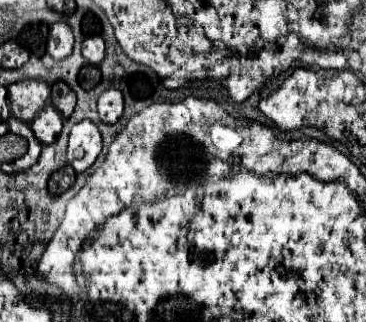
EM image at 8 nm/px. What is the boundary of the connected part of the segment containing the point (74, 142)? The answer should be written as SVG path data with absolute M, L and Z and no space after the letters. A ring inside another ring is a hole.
M88 119L76 123L70 131L70 143L68 143L68 151L66 151L68 165L76 173L82 173L88 167L92 167L92 163L96 161L100 151L102 151L102 137L100 137L100 131L96 129L96 125Z

